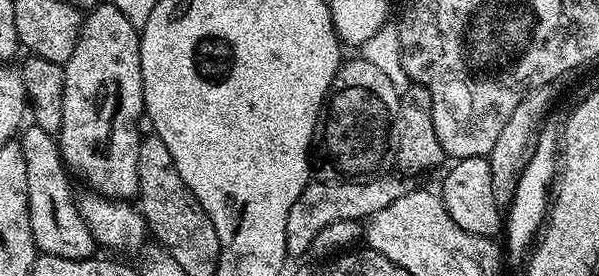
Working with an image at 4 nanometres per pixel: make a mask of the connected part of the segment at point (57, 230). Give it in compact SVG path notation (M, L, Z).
M29 123L19 133L18 143L26 158L26 194L30 230L34 234L37 249L45 256L71 260L93 259L97 255L98 245L92 236L90 226L86 226L82 218L77 193L72 193L72 184L68 181L70 172L60 157L57 137L51 132L42 130L37 124Z

